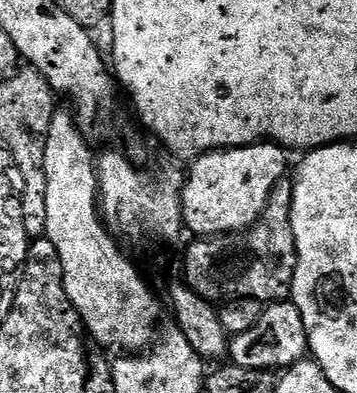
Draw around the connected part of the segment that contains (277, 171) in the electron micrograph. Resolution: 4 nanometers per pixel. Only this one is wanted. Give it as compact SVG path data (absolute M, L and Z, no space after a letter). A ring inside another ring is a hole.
M262 141L250 147L226 147L224 151L206 151L192 160L189 176L181 188L181 218L197 237L232 235L248 231L260 219L269 194L280 179L286 178L286 148Z

